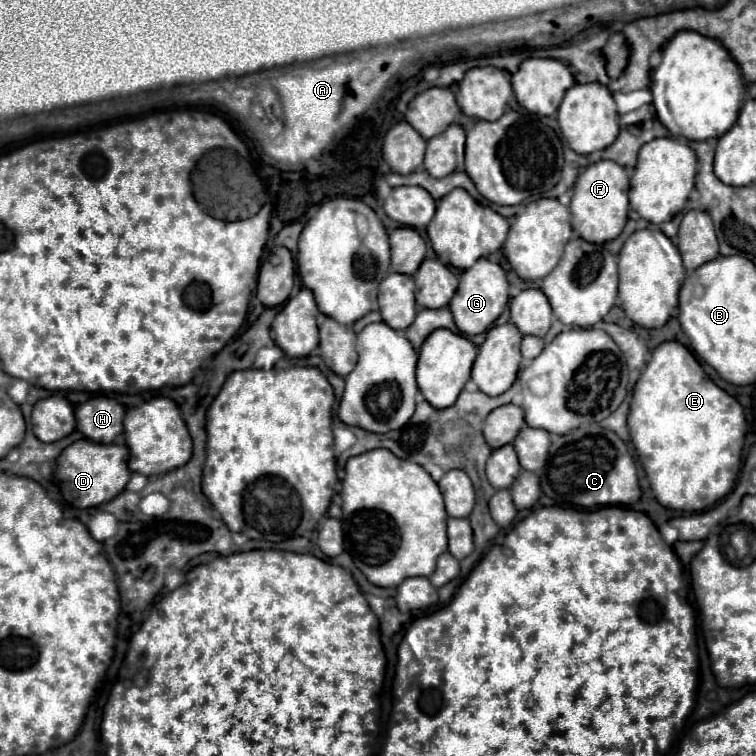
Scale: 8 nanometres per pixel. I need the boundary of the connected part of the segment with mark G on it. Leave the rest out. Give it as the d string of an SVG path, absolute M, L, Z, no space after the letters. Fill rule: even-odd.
M479 259L471 269L463 271L459 287L449 303L449 309L461 333L477 335L493 325L493 321L503 313L507 301L509 301L509 283L505 271L497 263L491 263L489 259Z

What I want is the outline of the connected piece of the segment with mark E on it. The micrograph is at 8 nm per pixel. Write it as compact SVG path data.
M665 341L653 349L651 361L635 383L627 425L651 489L663 507L689 513L703 511L713 507L733 489L737 471L741 469L745 415L733 397L707 379L703 367L685 345L677 341Z

